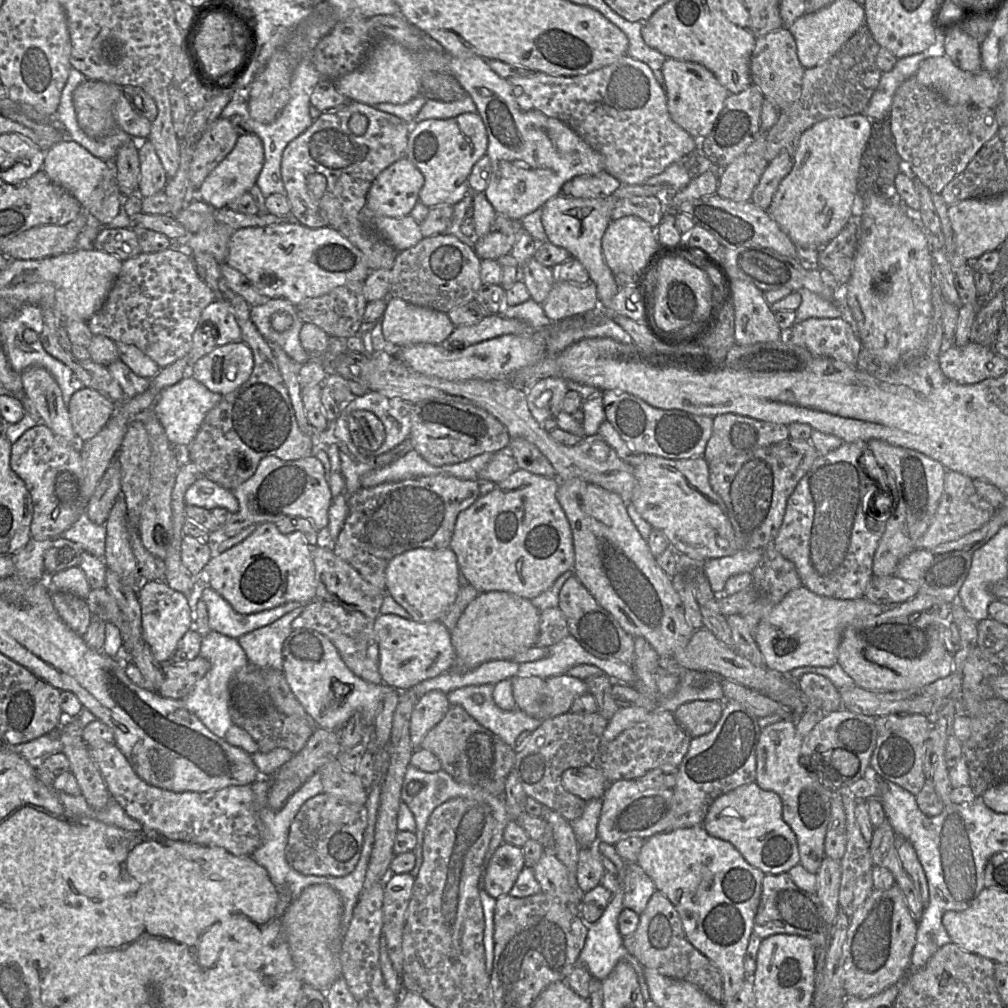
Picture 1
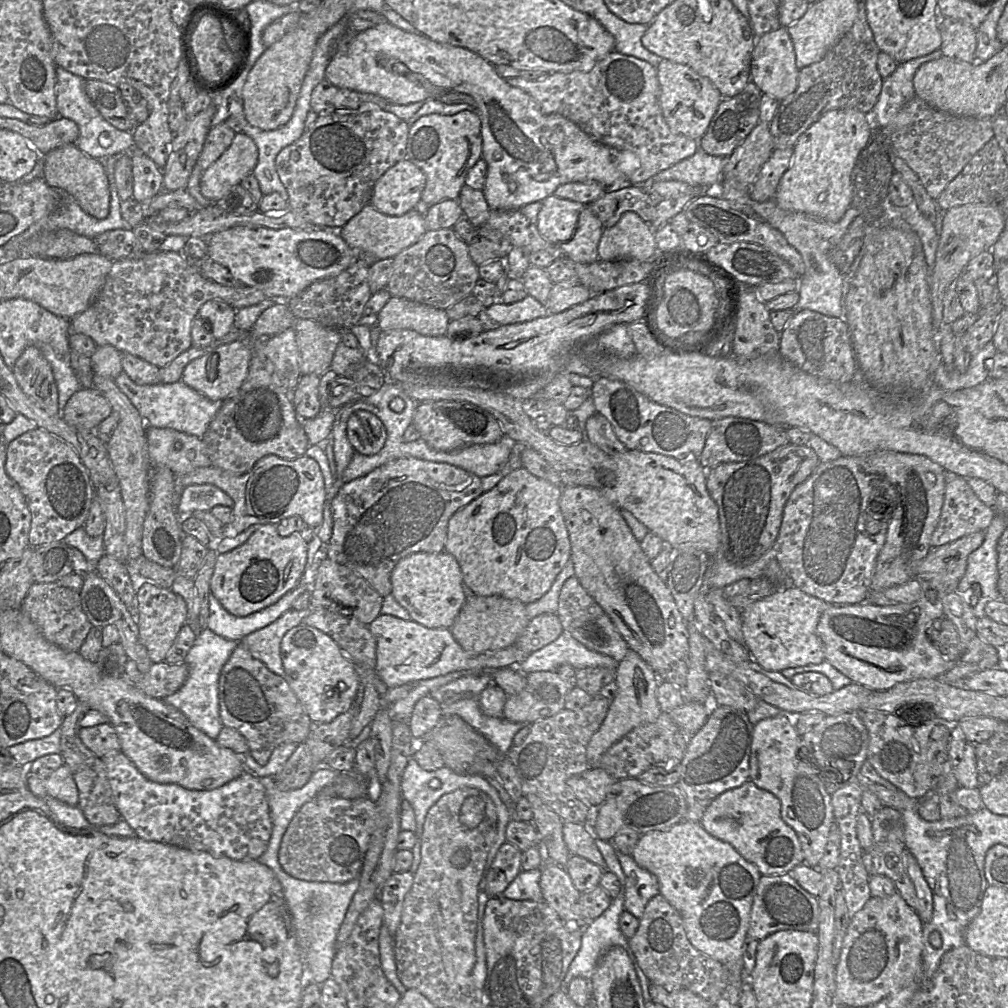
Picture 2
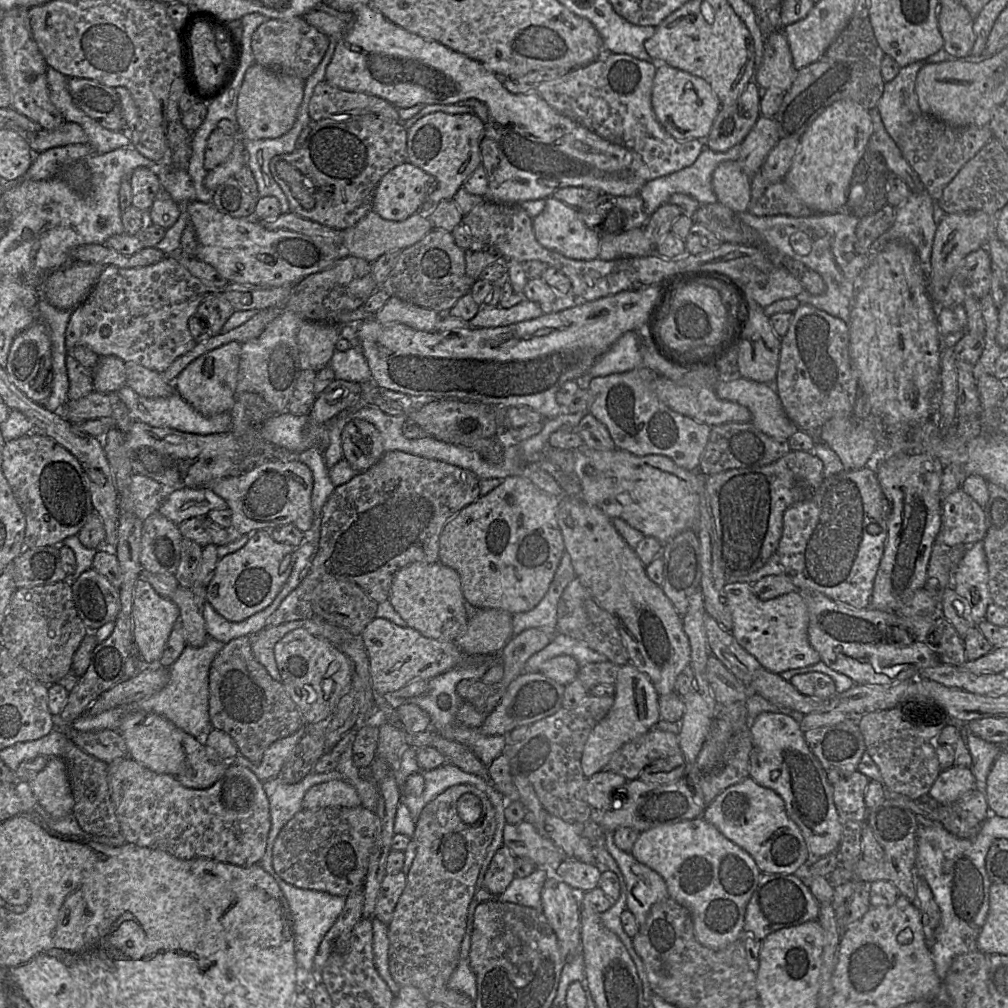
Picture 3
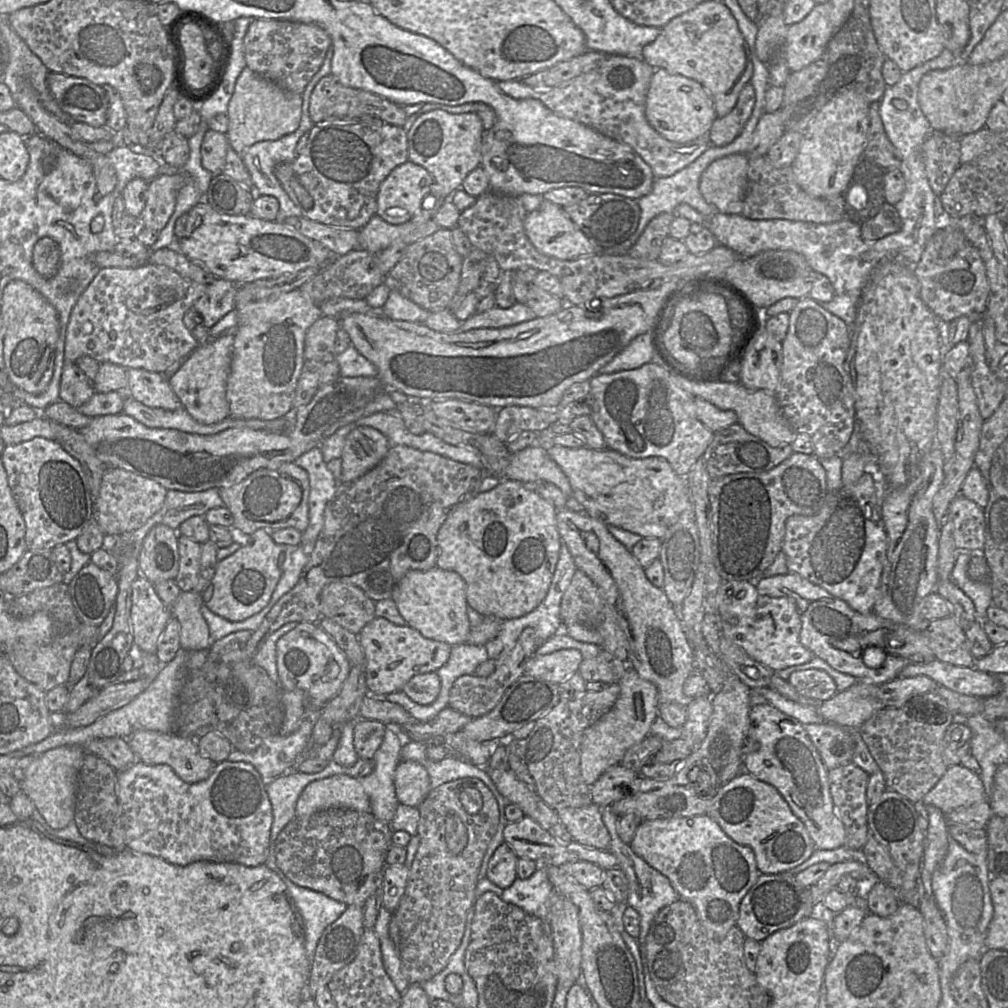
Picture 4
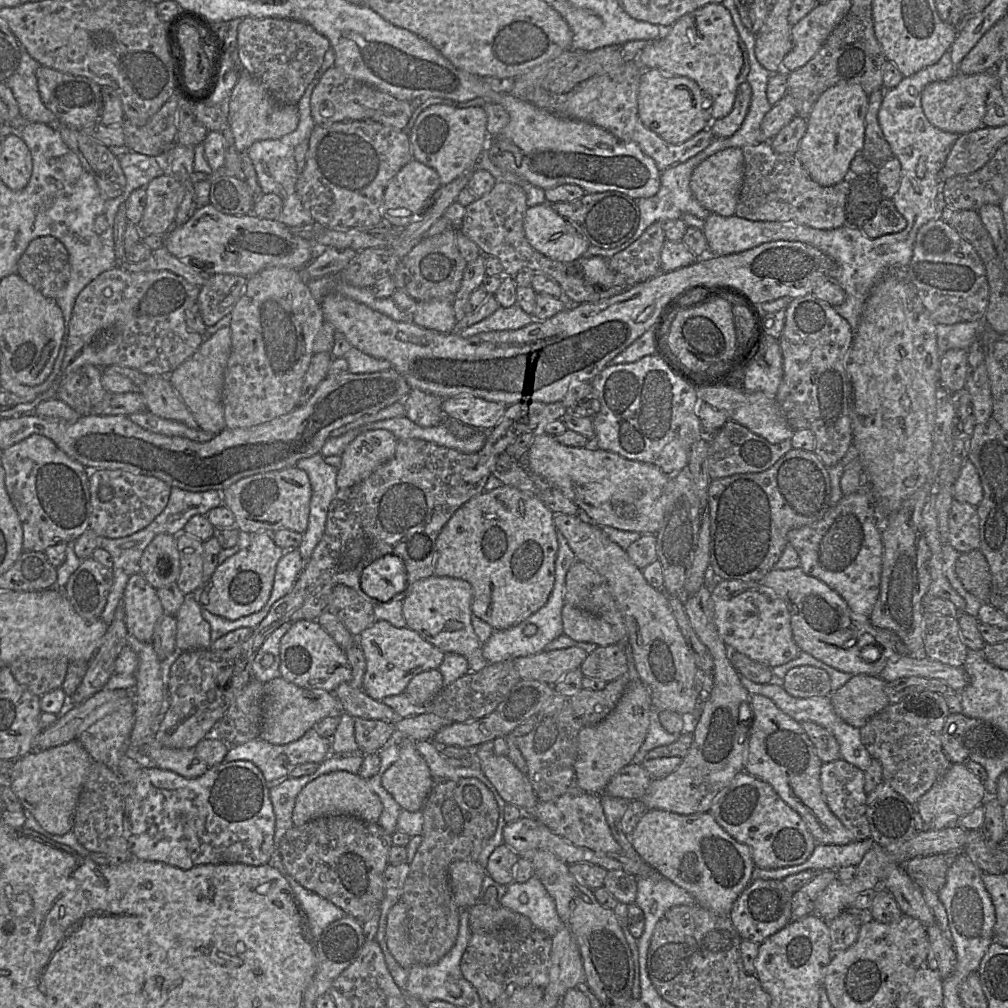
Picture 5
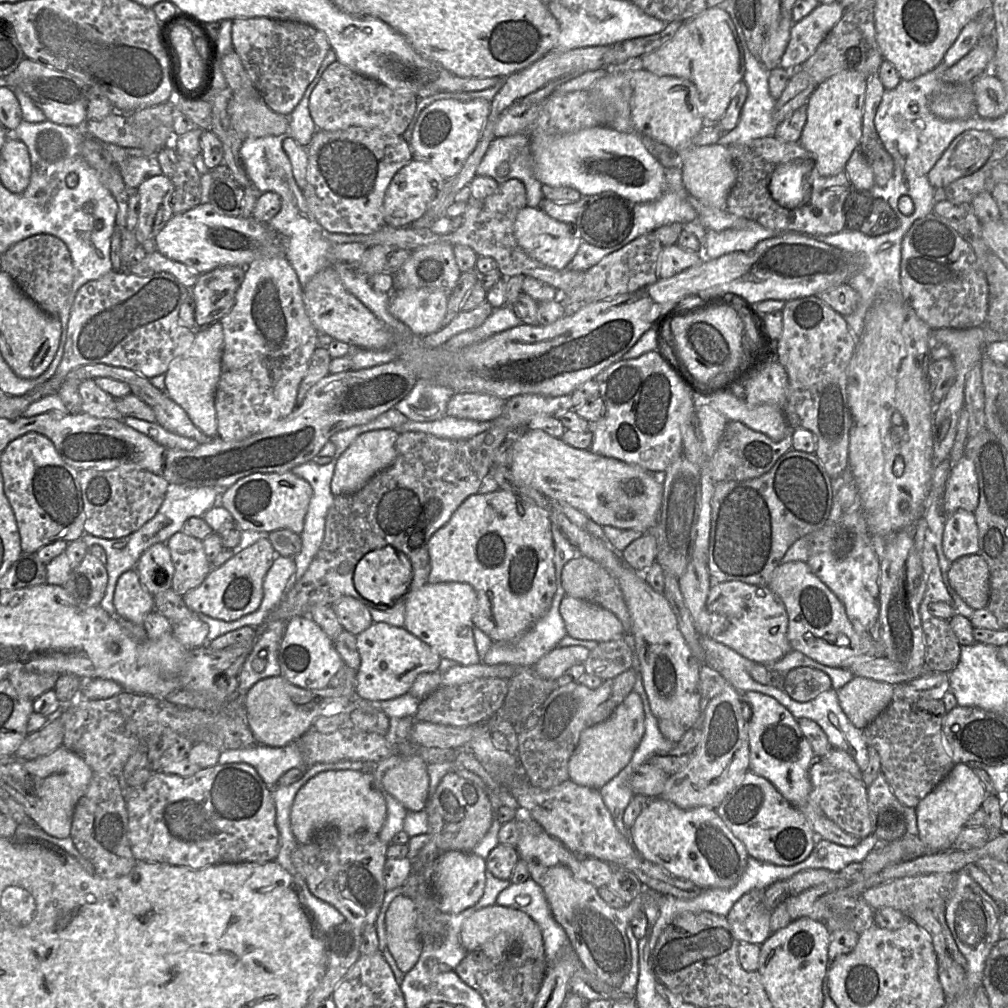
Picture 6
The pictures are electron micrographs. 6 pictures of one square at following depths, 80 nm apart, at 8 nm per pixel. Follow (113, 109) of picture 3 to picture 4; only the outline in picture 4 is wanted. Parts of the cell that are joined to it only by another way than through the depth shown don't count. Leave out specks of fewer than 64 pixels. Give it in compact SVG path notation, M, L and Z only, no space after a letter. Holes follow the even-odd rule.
M49 71L46 83L60 109L73 122L103 127L107 120L108 98L102 86L86 78Z

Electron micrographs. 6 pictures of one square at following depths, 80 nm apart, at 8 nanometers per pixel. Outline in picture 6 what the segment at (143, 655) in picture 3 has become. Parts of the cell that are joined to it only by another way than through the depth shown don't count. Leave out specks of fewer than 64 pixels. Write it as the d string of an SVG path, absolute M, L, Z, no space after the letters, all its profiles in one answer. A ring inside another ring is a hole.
M135 569L119 577L113 604L120 617L138 625L142 625L146 615L155 608L154 596L142 586Z

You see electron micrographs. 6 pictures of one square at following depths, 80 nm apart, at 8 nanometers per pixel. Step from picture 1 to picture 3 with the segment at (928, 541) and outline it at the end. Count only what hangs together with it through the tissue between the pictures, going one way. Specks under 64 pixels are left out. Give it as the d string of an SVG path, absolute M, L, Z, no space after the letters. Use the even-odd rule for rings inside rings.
M961 487L942 502L941 528L937 541L949 547L969 546L983 540L985 533L983 507Z

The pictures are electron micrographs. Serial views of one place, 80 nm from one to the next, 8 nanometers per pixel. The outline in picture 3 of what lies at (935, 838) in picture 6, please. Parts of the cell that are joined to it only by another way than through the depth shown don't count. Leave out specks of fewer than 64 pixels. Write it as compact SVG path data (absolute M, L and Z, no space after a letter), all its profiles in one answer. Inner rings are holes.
M952 766L941 771L928 795L941 805L950 805L975 790L975 784L969 768Z

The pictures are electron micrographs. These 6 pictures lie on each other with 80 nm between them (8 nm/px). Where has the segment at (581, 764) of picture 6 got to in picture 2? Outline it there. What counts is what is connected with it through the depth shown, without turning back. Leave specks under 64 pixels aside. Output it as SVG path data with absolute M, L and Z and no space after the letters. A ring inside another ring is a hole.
M629 650L626 656L617 664L614 682L617 685L617 693L610 702L605 719L587 746L586 757L589 767L598 767L600 757L614 743L634 728L655 721L661 713L657 701L659 678L636 652Z

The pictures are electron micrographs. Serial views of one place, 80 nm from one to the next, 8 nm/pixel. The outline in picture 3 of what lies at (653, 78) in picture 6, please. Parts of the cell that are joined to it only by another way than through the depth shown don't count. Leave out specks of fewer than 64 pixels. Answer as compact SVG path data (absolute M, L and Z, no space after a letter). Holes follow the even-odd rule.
M653 62L656 66L653 80L651 104L656 119L678 141L705 140L721 104L711 86L702 78L671 67ZM735 160L721 162L712 174L717 202L735 213L745 212L750 199L750 178Z

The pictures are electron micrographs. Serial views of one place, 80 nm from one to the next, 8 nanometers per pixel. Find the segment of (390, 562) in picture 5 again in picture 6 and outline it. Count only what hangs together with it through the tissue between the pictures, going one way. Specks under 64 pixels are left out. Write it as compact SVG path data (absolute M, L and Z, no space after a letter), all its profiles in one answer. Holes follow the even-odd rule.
M392 546L372 550L366 553L355 567L355 589L374 604L393 605L409 588L407 567L412 567L409 558Z

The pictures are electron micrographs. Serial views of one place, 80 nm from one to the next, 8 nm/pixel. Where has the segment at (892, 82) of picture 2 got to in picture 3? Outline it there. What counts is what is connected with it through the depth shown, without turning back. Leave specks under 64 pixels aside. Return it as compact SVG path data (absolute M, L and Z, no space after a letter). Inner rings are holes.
M943 48L937 53L900 68L898 75L890 82L885 82L884 92L876 108L886 131L896 142L904 128L922 113L915 92L915 82L922 67L955 59Z

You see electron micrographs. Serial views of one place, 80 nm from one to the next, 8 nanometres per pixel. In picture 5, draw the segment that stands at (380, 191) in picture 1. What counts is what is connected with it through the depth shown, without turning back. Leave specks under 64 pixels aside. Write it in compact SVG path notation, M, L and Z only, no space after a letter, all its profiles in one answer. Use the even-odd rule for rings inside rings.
M412 159L398 171L385 188L380 205L382 223L402 229L415 221L440 186L439 176L434 169Z

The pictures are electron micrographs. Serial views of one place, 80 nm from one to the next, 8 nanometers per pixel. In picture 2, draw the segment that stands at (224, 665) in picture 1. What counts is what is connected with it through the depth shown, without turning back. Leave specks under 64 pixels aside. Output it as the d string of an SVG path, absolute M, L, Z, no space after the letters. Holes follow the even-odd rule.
M207 627L196 636L196 640L185 657L188 667L188 677L183 686L174 694L162 699L166 704L180 710L197 729L208 737L216 739L223 724L219 715L218 682L221 670L239 643L225 639Z

